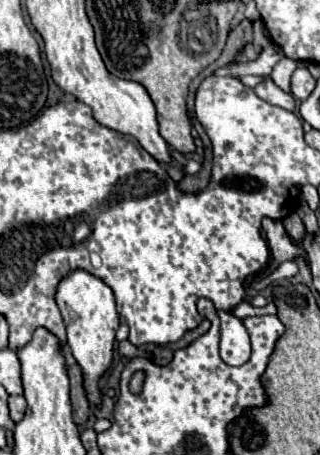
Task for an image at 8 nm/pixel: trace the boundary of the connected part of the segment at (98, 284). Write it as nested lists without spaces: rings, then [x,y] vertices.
[[[77,269],[59,283],[55,299],[61,309],[63,321],[67,325],[67,345],[83,371],[87,401],[89,401],[91,409],[99,409],[101,407],[99,381],[113,363],[115,331],[119,327],[119,315],[115,311],[115,297],[113,297],[111,289],[107,285],[103,285],[103,281]]]

